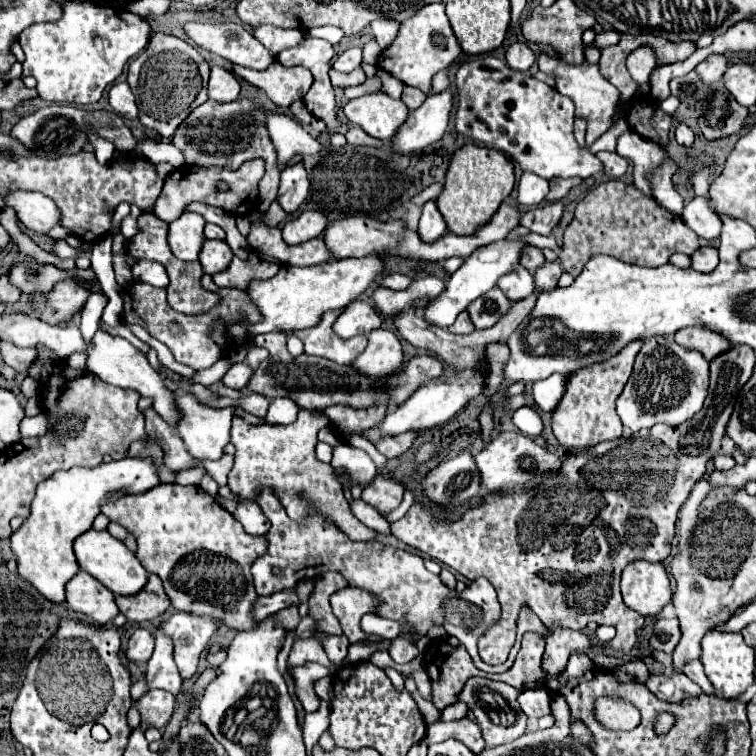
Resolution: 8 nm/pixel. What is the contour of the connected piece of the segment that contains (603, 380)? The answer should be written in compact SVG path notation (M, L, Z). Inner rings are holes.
M632 342L630 346L626 346L626 350L622 350L622 354L610 358L610 362L600 362L568 376L566 394L552 416L552 430L562 446L586 450L600 444L602 440L616 440L622 436L622 422L616 412L616 398L630 378L632 364L640 346L642 342Z

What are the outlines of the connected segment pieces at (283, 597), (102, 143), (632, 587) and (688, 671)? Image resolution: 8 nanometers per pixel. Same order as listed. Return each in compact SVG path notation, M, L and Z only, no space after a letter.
M294 588L292 590L282 590L282 592L276 592L276 594L270 594L266 598L262 596L262 598L258 598L258 602L254 606L254 618L258 618L258 620L268 618L270 614L274 614L274 612L290 606L290 602L298 604L298 596L296 596Z
M90 132L90 144L94 146L94 154L96 154L98 162L108 164L112 160L112 152L114 152L112 142L106 142L104 138L98 138L94 132Z
M630 562L622 572L620 590L624 604L642 616L656 616L672 600L670 580L662 564Z
M690 662L690 664L686 664L686 668L684 668L682 672L684 672L692 682L696 682L696 684L702 688L704 694L708 694L708 696L714 694L714 686L712 686L710 680L706 678L704 668L702 668L702 662Z

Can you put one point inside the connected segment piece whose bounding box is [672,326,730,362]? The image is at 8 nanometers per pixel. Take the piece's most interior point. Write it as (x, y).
(707, 343)

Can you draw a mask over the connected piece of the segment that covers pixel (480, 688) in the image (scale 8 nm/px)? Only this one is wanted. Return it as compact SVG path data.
M470 678L462 692L458 694L458 698L462 702L468 704L468 708L474 712L476 722L482 730L482 736L486 740L486 746L500 746L500 744L508 744L516 738L520 738L526 730L526 714L520 710L518 702L516 702L518 690L512 688L506 682L496 682L490 678Z

